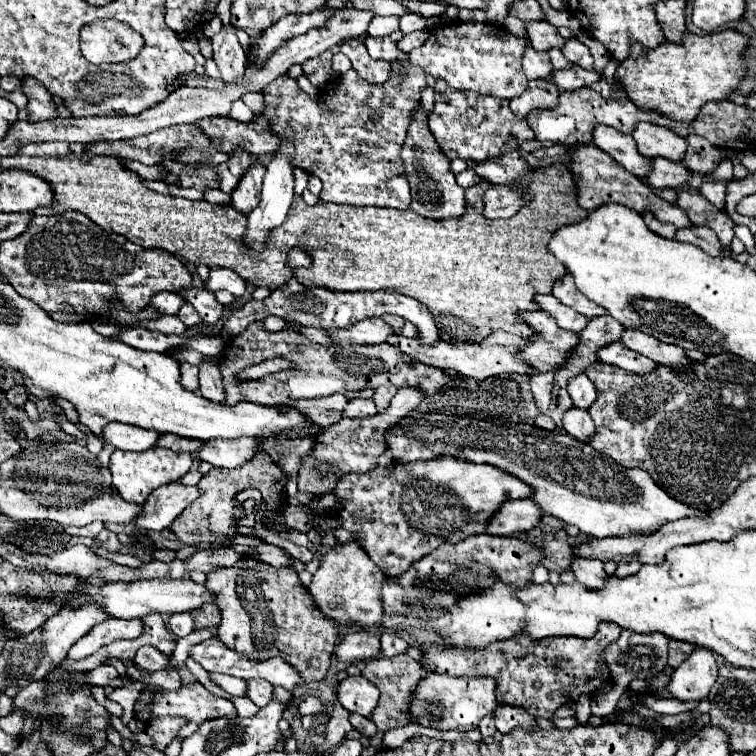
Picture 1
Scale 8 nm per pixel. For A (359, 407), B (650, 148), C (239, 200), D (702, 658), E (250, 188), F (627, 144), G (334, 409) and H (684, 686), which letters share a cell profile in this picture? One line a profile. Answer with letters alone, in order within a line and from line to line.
A
B
C E
D H
F
G

